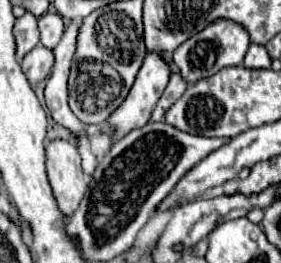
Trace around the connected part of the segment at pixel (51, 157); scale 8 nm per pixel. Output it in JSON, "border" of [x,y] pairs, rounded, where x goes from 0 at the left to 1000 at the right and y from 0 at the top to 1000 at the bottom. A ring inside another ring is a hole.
{"border":[[[214,529],[178,536],[164,559],[164,650],[171,650],[171,688],[192,726],[206,795],[221,802],[228,825],[249,825],[285,779],[285,764],[299,757],[299,726],[313,726],[313,681],[299,673],[299,650],[285,635],[285,582],[242,536],[214,536]]]}

